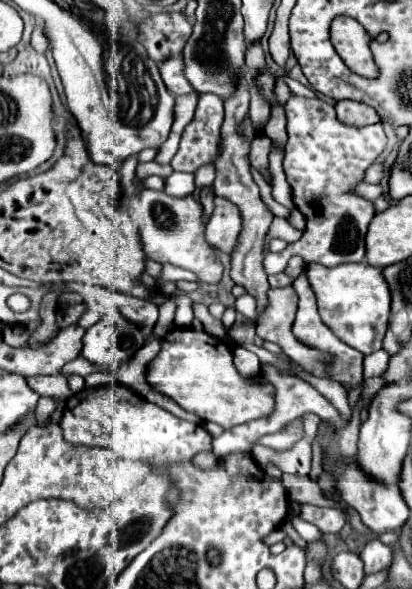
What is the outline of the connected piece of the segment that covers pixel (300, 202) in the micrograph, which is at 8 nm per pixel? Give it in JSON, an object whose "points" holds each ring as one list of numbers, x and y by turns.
{"points":[[292,95,292,99,286,103,286,117,288,117,288,141,286,141,286,157,284,157,284,173,292,187,292,199,298,211,306,217,306,229,302,239,296,243,290,243,282,253,268,253,264,259,264,271,266,275,274,275,284,271,284,265,292,255,300,255,306,263,322,263,326,267,334,267,340,263,350,261,362,261,364,259,364,237,366,229,376,215,376,207,372,201,360,197,354,193,356,185,364,181,366,169,380,157,380,153,386,147,386,135,382,129,382,123,364,125,364,127,352,127,338,121,336,111,332,105,320,101,320,99,306,99]]}

